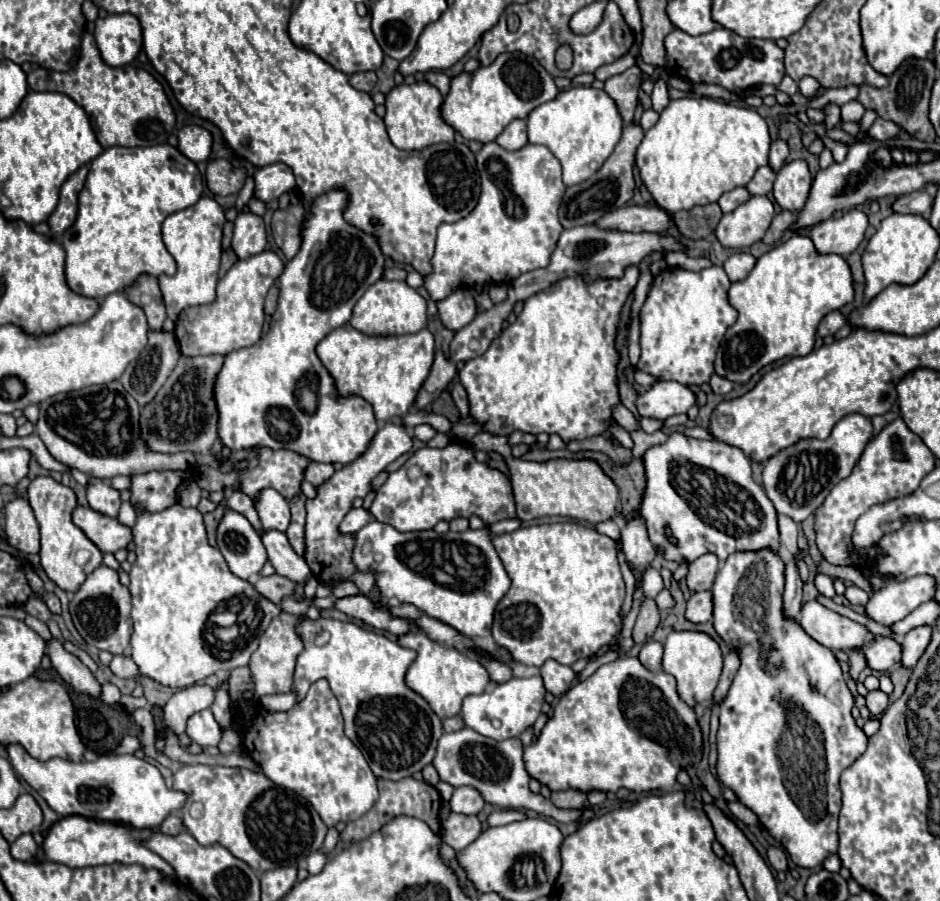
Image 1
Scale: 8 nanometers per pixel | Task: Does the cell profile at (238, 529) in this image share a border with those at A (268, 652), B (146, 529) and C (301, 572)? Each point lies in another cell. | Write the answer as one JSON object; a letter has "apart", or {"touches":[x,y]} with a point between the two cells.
{"A":"apart","B":{"touches":[229,567]},"C":{"touches":[264,547]}}

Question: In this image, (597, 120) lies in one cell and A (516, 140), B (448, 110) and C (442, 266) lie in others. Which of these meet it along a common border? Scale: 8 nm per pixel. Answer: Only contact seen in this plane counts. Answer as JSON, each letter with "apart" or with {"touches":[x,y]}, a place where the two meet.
{"A":{"touches":[526,131]},"B":{"touches":[542,103]},"C":{"touches":[555,157]}}

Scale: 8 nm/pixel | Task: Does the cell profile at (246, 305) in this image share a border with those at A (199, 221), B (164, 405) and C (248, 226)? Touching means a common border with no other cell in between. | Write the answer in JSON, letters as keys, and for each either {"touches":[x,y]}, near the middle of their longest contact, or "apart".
{"A":{"touches":[196,305]},"B":{"touches":[202,355]},"C":{"touches":[253,254]}}

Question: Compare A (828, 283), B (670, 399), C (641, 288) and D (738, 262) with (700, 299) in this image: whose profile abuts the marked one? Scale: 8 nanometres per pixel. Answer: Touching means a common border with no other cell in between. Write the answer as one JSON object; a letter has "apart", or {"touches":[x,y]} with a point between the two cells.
{"A":{"touches":[727,328]},"B":{"touches":[675,381]},"C":{"touches":[646,295]},"D":{"touches":[726,274]}}

